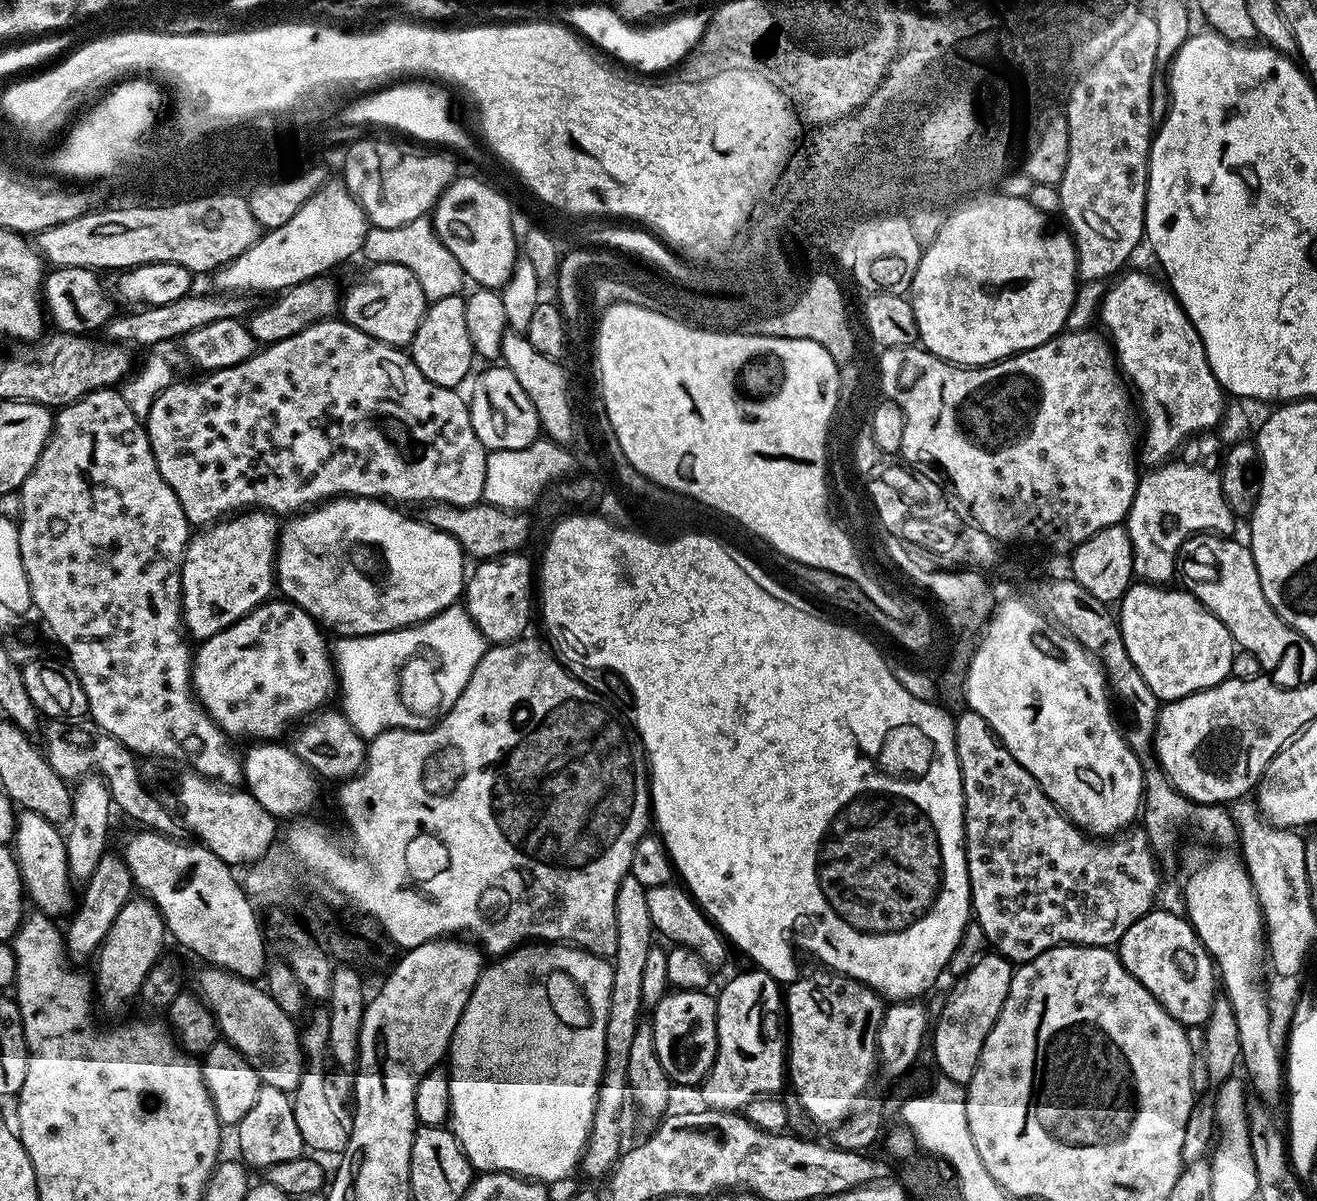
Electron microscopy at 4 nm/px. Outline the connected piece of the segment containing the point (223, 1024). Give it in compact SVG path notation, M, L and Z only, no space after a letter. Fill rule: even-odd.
M204 966L196 976L196 984L200 998L216 1018L219 1035L233 1044L250 1066L254 1066L261 1085L269 1084L293 1093L306 1067L305 1054L300 1047L297 1021L274 1002L272 992L263 992L259 983L243 980L241 976L215 966Z

